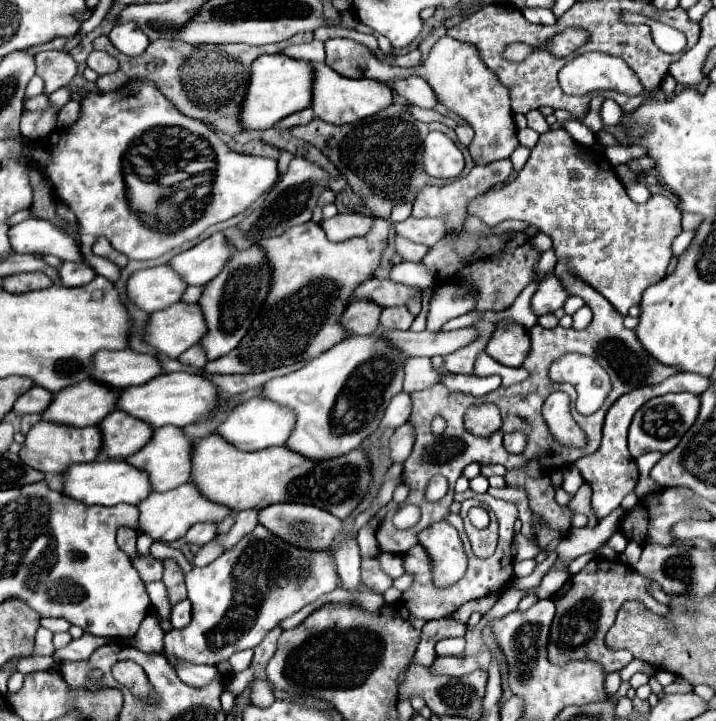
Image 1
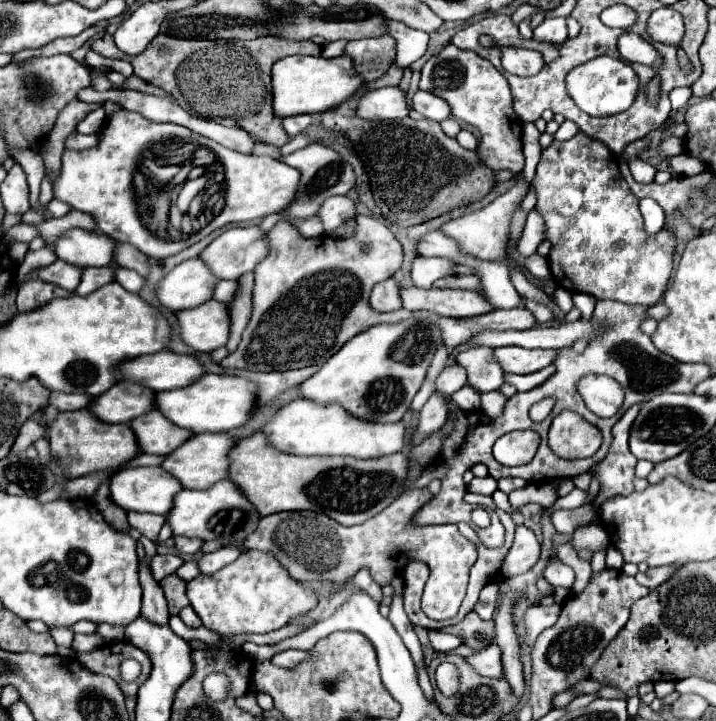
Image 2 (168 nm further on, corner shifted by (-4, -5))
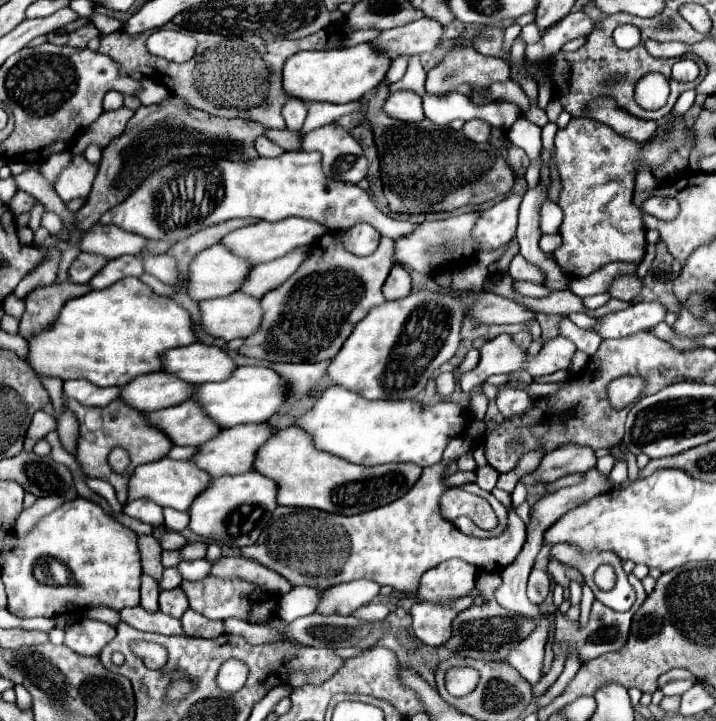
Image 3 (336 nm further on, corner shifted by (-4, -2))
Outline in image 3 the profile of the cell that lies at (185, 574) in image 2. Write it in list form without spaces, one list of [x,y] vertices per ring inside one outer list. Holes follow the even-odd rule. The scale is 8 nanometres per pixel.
[[[164,569],[162,579],[160,579],[160,589],[176,589],[176,587],[180,587],[180,583],[182,583],[182,579],[176,569]]]

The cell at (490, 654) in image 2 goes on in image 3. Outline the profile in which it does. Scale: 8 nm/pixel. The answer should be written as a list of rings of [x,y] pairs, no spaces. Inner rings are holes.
[[[542,615],[538,629],[506,657],[508,665],[514,665],[522,673],[526,681],[536,685],[542,679],[542,661],[544,661],[544,645],[548,641],[548,631],[550,631],[550,617]]]

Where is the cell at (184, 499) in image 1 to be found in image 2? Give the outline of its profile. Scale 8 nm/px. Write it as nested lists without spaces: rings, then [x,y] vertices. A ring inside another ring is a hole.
[[[220,480],[206,490],[180,490],[174,496],[170,512],[166,514],[166,524],[170,524],[172,536],[202,538],[202,540],[220,538],[222,544],[242,544],[246,536],[254,530],[254,524],[258,524],[258,514],[254,512],[254,506],[242,496],[242,492],[238,492],[238,488],[230,480]],[[220,512],[224,512],[224,534],[222,528],[218,528]]]

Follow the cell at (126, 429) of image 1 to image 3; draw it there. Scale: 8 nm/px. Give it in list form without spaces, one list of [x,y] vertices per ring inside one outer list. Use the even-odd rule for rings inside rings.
[[[196,401],[148,413],[148,419],[152,425],[162,429],[174,445],[198,447],[222,431],[222,427],[218,427]]]

